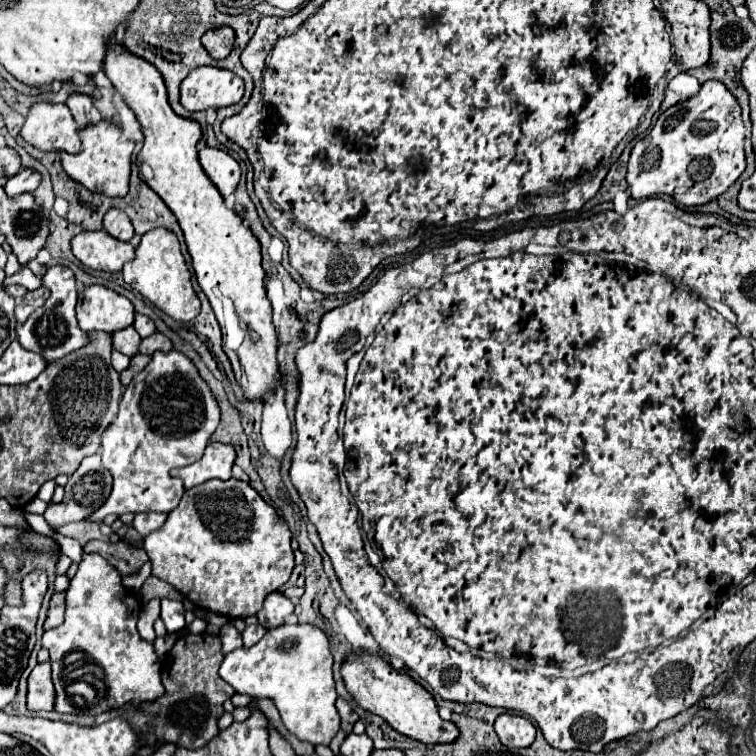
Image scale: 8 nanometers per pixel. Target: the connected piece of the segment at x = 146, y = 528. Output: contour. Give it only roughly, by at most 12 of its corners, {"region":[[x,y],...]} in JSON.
{"region":[[160,512],[136,514],[132,526],[148,536],[166,522]]}

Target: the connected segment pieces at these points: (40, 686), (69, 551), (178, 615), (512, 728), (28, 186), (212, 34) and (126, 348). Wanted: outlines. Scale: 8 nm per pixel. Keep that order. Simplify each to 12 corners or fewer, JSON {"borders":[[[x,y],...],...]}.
{"borders":[[[36,664],[27,680],[27,708],[52,711],[52,664]],[[56,532],[54,538],[74,564],[82,560],[82,546]],[[162,600],[160,618],[168,632],[186,626],[184,608],[178,600]],[[500,714],[494,728],[508,748],[526,748],[534,724],[518,714]],[[24,168],[6,182],[8,196],[34,192],[40,172]],[[228,26],[208,30],[202,46],[212,58],[226,58],[234,44]],[[134,326],[112,334],[114,348],[126,356],[138,352],[140,336]]]}

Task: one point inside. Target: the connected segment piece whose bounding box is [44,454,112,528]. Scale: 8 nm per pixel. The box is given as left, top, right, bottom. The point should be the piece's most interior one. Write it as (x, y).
(88, 488)

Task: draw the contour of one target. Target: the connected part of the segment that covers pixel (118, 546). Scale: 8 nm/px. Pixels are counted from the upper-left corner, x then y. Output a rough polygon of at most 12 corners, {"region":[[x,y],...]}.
{"region":[[92,540],[86,554],[100,554],[120,574],[136,572],[146,552],[124,540]]}

